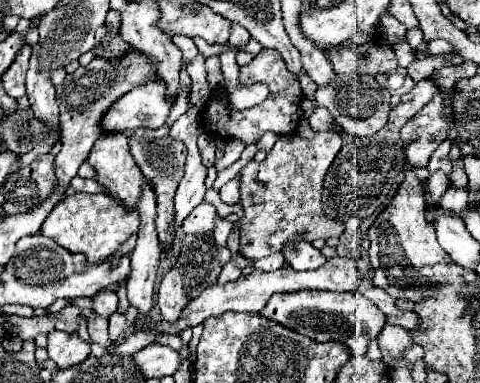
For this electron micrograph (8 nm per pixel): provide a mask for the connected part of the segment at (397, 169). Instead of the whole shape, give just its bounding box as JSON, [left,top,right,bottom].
[321,78,439,222]

